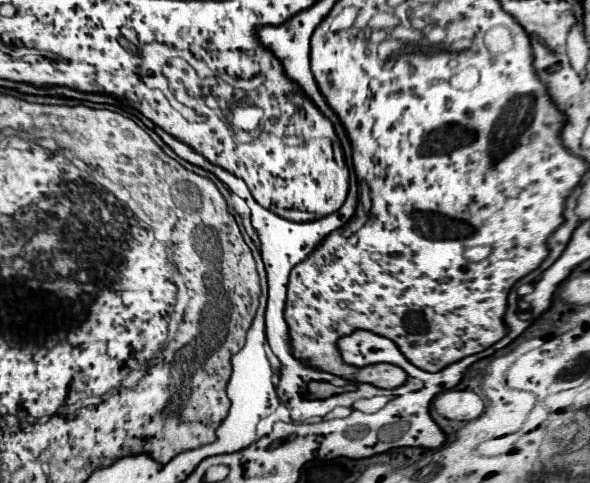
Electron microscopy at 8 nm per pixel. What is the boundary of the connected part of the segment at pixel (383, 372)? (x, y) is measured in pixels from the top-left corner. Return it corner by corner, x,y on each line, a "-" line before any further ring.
378,363
374,365
376,365
378,381
384,381
384,387
380,388
394,389
405,383
407,375
405,371
399,367
388,363

